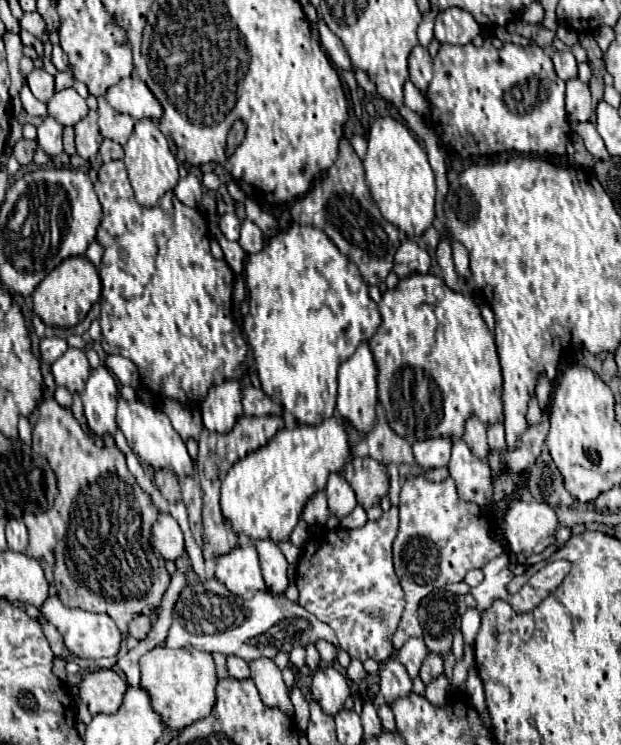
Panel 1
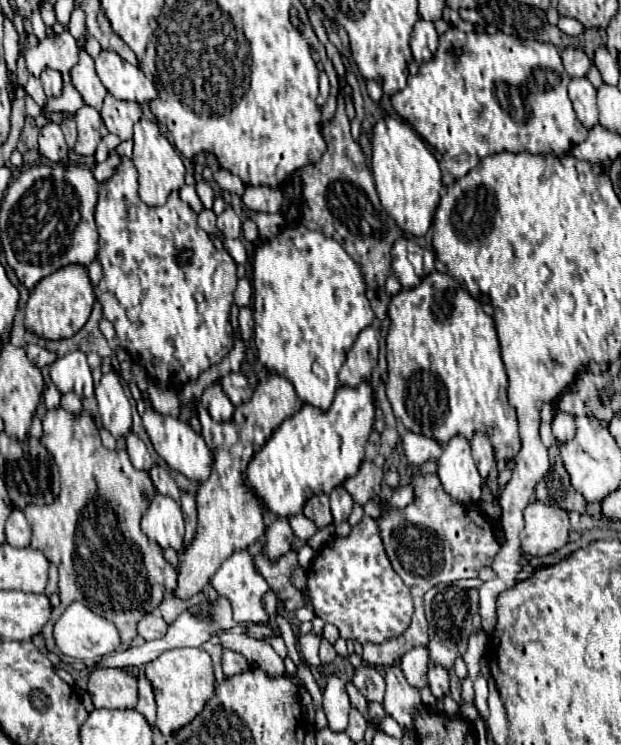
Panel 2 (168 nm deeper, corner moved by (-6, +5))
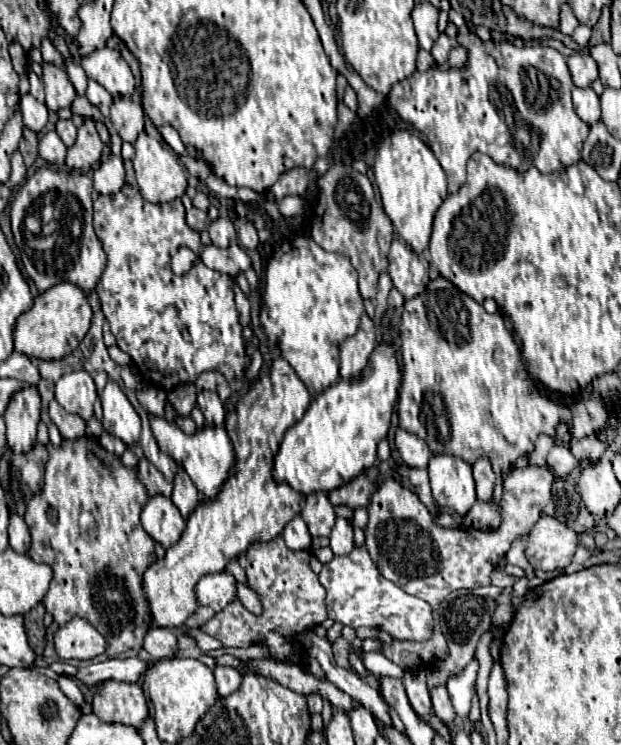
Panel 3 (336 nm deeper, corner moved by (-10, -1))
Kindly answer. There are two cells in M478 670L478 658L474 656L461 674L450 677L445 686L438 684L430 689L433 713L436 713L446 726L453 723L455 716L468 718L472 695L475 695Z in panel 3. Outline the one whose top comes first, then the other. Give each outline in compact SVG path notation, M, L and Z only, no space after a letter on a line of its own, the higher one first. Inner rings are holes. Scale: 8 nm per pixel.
M474 656L461 674L453 675L446 683L448 693L451 697L454 712L461 718L468 718L471 709L472 695L475 695L475 684L479 670L478 658Z
M438 684L430 689L430 695L433 713L436 713L437 717L446 723L446 726L452 724L457 714L454 712L454 706L452 706L447 687Z

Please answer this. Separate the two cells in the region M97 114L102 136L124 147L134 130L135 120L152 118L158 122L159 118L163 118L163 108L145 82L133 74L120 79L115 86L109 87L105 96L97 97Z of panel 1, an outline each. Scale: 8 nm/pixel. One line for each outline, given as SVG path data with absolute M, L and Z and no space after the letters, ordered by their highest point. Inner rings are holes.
M138 75L120 79L106 91L106 100L121 114L128 114L135 120L152 118L156 122L163 118L163 108Z
M105 96L97 97L97 114L102 136L124 147L134 130L135 119L115 110Z

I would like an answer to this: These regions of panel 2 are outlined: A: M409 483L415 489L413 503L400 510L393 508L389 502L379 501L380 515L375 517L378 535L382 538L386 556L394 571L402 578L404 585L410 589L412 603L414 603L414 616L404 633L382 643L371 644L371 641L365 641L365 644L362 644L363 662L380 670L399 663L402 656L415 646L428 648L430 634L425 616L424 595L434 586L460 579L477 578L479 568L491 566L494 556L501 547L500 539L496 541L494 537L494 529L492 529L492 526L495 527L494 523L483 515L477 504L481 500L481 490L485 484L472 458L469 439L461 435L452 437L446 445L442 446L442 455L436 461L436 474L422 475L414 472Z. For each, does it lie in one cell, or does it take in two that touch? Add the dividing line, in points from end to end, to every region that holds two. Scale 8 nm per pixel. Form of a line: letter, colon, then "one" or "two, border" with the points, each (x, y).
A: two, border (436, 473), (441, 487), (454, 500), (463, 504), (476, 504)

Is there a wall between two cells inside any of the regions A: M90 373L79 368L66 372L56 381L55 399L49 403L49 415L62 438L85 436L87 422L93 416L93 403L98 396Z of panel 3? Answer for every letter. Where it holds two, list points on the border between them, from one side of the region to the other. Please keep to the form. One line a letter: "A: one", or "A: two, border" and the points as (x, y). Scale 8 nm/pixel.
A: two, border (54, 400), (57, 400), (69, 412), (79, 414), (86, 422)

